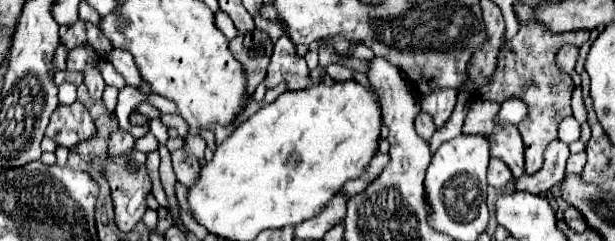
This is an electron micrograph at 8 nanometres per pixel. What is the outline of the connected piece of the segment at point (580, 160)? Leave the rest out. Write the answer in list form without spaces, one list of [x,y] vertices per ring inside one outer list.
[[[581,152],[581,154],[571,154],[569,160],[567,160],[567,170],[565,170],[565,174],[581,174],[581,172],[583,172],[583,166],[585,166],[585,152]]]

